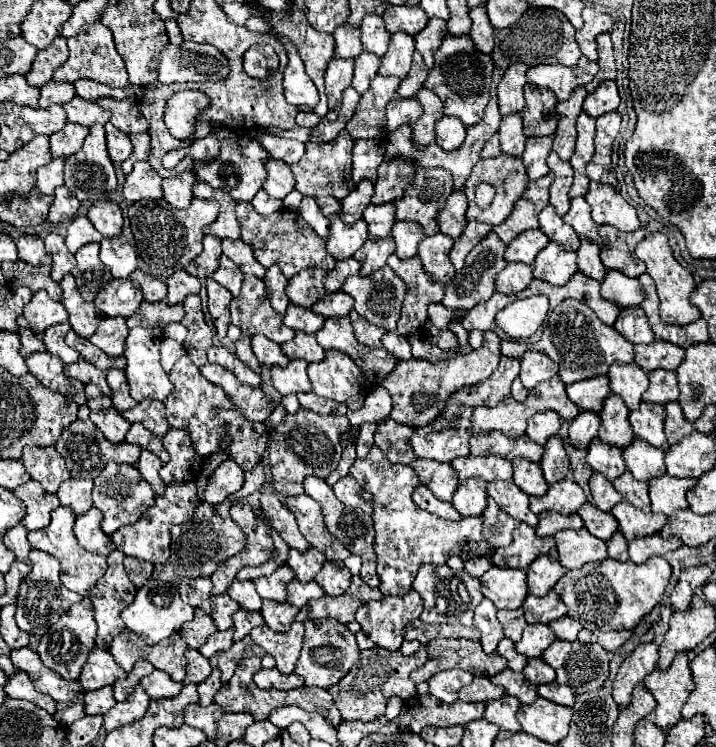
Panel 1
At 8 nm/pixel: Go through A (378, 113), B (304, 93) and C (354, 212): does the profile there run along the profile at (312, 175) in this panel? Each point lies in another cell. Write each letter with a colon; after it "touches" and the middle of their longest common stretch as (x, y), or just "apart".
A: touches (348, 134)
B: apart
C: touches (347, 193)

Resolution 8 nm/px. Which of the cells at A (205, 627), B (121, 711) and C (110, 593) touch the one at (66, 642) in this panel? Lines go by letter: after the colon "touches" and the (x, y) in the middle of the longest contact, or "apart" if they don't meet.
A: apart
B: apart
C: touches (94, 619)

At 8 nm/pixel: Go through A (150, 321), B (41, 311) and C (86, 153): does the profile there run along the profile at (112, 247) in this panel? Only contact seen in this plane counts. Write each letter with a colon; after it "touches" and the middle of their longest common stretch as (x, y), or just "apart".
A: apart
B: apart
C: apart

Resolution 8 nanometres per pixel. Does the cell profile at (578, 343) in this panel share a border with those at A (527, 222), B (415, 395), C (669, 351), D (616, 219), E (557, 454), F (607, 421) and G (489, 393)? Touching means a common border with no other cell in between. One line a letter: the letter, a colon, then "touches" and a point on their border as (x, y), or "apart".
A: apart
B: touches (500, 347)
C: touches (634, 352)
D: apart
E: apart
F: apart
G: touches (510, 357)

